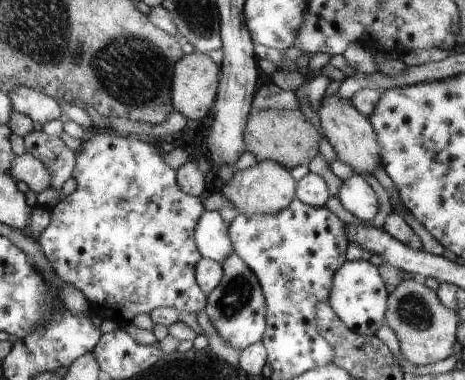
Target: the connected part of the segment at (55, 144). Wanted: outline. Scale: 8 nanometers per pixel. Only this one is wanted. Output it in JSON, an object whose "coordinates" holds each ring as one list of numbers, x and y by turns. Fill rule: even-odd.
{"coordinates":[[32,131,23,138,27,153,37,158,52,174,54,191,63,189,64,183,72,177,75,169,76,155,63,143,61,137,51,137,40,131]]}

